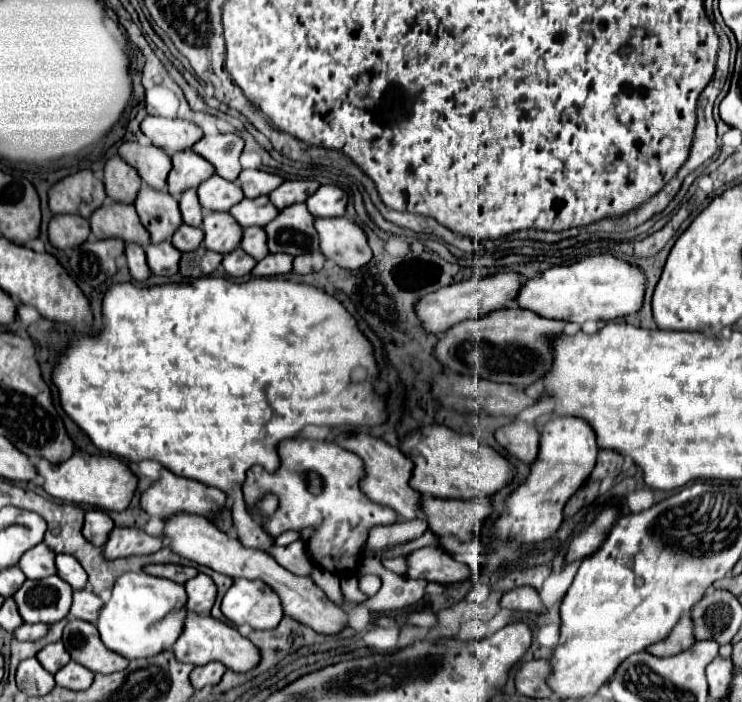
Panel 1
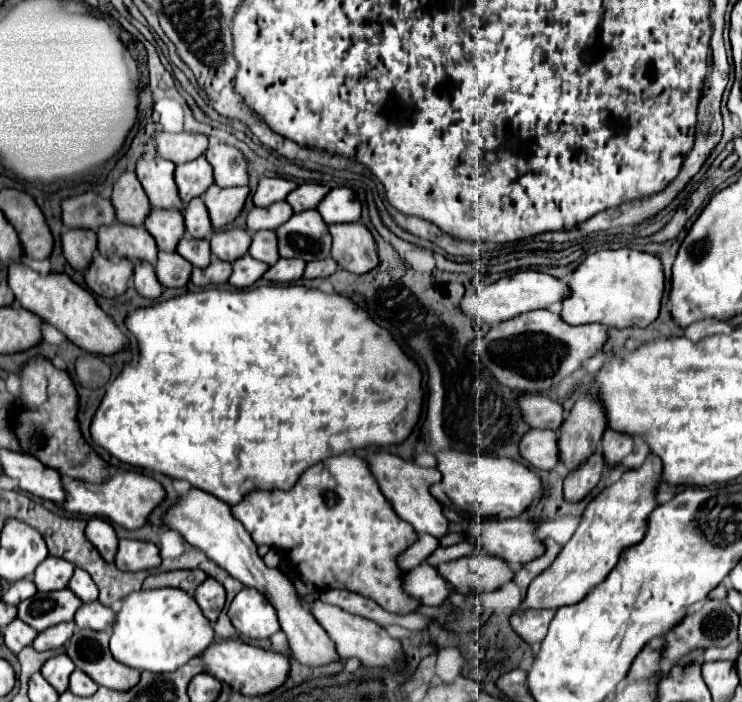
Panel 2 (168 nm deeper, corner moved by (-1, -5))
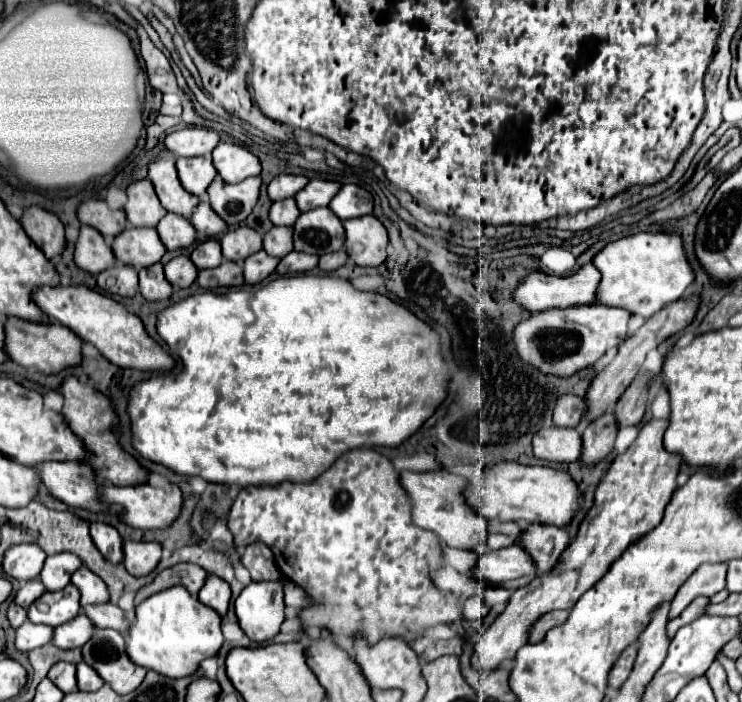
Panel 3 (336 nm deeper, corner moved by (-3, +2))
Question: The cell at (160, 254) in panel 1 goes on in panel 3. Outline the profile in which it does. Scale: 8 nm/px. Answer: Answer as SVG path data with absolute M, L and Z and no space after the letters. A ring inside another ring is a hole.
M176 256L164 266L164 274L172 286L188 288L198 274L198 268L192 264L188 256Z

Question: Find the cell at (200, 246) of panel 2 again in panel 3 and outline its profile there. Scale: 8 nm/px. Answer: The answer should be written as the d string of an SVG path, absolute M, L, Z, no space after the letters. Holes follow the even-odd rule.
M210 238L202 244L198 244L192 254L190 254L192 262L196 264L196 268L214 268L222 262L222 252L220 252L220 244L216 238Z

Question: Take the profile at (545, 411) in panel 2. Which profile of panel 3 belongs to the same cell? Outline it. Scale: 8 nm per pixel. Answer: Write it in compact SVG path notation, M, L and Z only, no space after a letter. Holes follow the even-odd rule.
M574 394L558 396L554 402L552 420L556 426L578 426L584 412L584 400Z

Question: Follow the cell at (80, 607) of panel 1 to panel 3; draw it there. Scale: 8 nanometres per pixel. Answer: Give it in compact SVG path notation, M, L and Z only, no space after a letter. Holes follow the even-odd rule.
M106 602L106 604L88 604L84 606L84 614L92 620L98 628L114 628L118 632L126 632L126 626L132 624L132 614L120 610L118 606Z

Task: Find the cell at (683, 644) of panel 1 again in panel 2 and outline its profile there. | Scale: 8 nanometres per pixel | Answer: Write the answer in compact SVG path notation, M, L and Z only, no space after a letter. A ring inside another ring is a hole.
M652 639L652 643L646 643L644 651L636 655L632 663L632 671L628 671L628 679L640 681L640 679L648 679L650 675L658 673L662 669L660 651L662 651L662 639Z

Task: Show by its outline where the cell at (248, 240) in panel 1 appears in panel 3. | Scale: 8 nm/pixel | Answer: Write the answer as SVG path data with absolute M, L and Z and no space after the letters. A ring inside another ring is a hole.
M274 226L264 234L264 246L262 246L270 256L282 258L288 252L292 252L292 228L284 226Z

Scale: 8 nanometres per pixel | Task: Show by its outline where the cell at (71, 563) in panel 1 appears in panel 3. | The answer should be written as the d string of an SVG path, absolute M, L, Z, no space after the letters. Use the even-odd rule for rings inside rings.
M80 566L72 574L72 584L82 594L82 606L84 604L100 604L100 602L106 602L110 598L108 596L108 588L102 582L102 578L96 576L92 570L88 570L86 566Z

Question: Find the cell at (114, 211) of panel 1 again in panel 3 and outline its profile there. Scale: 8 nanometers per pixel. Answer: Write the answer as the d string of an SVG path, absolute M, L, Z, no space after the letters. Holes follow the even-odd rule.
M126 228L114 236L110 248L118 264L130 264L134 268L156 264L166 252L156 228Z

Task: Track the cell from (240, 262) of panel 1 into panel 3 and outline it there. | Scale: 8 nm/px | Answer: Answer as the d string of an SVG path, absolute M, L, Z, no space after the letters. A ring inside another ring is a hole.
M258 250L256 254L248 256L242 262L244 282L246 284L258 284L258 282L262 282L266 276L270 276L274 272L276 264L278 264L278 258L272 258L264 250Z

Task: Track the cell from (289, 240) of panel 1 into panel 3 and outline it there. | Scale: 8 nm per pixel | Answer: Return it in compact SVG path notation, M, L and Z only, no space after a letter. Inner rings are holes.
M314 208L300 214L294 224L294 250L322 256L344 246L344 228L330 208Z

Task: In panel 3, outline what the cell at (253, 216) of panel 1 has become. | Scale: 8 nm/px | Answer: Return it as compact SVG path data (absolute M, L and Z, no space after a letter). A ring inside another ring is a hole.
M292 198L278 200L270 206L270 220L274 226L292 226L294 220L298 220L300 210Z

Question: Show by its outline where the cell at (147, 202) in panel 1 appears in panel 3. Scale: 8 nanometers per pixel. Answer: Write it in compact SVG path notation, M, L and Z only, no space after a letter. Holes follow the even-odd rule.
M168 212L160 222L158 222L158 234L160 240L164 242L164 246L168 250L178 250L178 248L186 248L194 242L196 232L194 226L184 218L178 216L174 212Z

